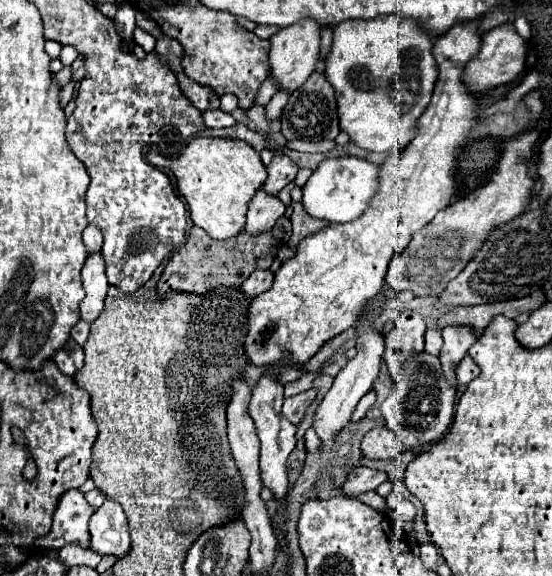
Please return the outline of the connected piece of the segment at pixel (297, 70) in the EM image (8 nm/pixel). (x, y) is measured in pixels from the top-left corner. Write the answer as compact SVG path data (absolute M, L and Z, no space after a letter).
M310 19L298 21L298 25L290 25L280 29L270 39L270 77L276 79L278 89L286 93L294 93L302 87L302 83L312 75L320 49L320 29Z

